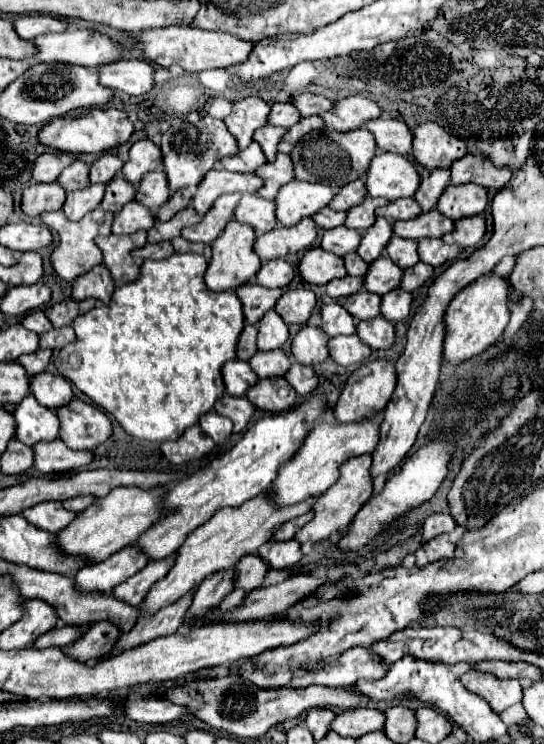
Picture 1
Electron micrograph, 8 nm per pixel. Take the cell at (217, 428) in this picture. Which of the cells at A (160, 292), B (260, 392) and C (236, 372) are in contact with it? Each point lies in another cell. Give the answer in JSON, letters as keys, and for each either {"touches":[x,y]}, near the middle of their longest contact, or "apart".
{"A":{"touches":[203,414]},"B":"apart","C":"apart"}

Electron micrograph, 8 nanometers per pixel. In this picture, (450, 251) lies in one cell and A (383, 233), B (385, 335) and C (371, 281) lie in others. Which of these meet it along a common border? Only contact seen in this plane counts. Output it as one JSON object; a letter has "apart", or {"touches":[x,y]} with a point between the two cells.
{"A":"apart","B":"apart","C":"apart"}

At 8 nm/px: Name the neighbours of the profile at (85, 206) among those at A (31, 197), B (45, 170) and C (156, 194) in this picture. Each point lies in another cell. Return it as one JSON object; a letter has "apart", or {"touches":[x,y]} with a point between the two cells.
{"A":{"touches":[65,200]},"B":"apart","C":"apart"}

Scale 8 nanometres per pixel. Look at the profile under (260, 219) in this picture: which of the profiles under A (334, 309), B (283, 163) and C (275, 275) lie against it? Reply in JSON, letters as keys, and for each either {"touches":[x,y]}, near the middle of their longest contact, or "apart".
{"A":"apart","B":{"touches":[264,197]},"C":"apart"}

